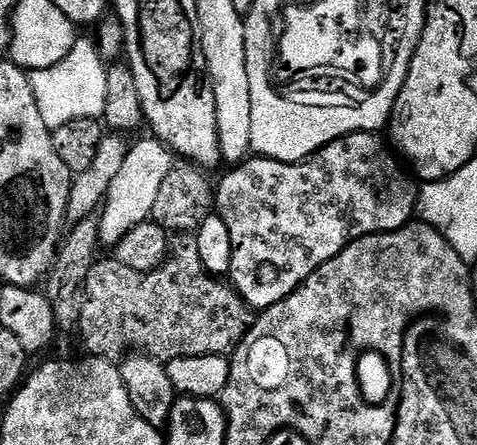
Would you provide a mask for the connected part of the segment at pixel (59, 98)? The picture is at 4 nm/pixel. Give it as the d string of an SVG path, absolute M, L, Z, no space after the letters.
M80 36L61 62L29 73L34 100L38 100L38 112L42 112L42 120L46 120L49 130L55 131L62 125L83 118L103 119L108 69L105 59L100 57L100 51L96 49L95 41L91 37Z

